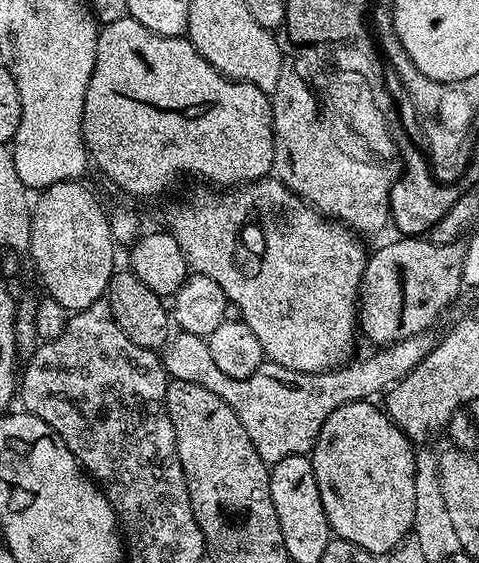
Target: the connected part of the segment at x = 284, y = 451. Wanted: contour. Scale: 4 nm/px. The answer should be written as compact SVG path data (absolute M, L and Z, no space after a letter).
M184 332L171 336L161 358L167 374L173 380L196 383L200 387L208 387L208 391L212 391L212 395L220 395L220 399L224 399L224 403L228 403L228 407L232 407L232 411L236 411L236 419L240 419L240 423L244 423L244 431L248 431L248 439L252 439L252 443L256 447L256 455L260 455L260 459L264 459L267 466L272 467L280 459L309 454L320 435L320 427L324 427L328 415L332 415L332 411L336 411L336 407L344 407L353 401L370 401L377 393L379 395L385 394L393 389L398 382L404 380L434 350L435 342L430 341L430 336L429 332L417 333L403 341L396 341L393 345L379 348L374 351L371 357L366 357L363 361L354 359L325 373L301 373L300 371L292 371L288 367L280 367L275 361L263 360L262 365L256 367L256 371L252 371L252 375L248 375L248 379L232 379L228 375L224 375L224 371L220 371L220 367L216 367L207 338Z

